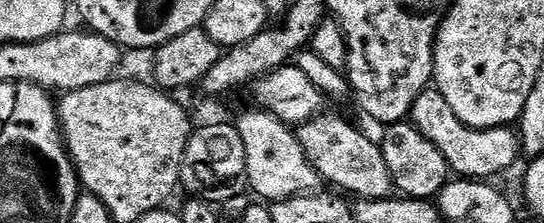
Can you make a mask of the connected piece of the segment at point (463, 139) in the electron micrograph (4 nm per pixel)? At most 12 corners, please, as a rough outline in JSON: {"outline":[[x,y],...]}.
{"outline":[[434,89],[409,119],[464,180],[494,180],[520,158],[511,127],[465,125]]}

